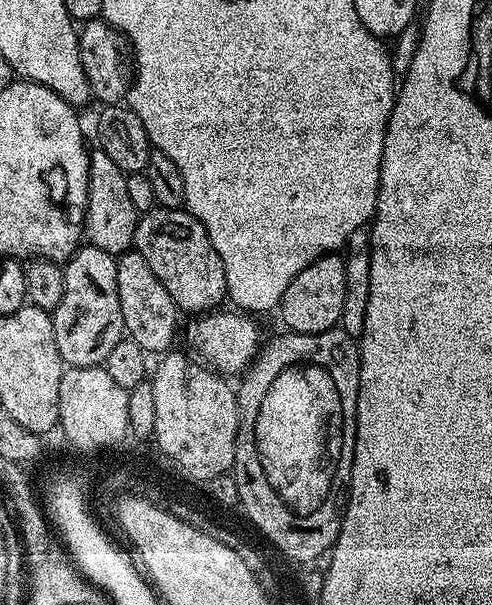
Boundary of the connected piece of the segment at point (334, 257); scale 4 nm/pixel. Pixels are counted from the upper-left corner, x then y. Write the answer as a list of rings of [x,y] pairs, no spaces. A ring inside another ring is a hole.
[[[338,252],[318,257],[285,287],[281,302],[283,324],[292,333],[320,333],[340,324],[345,307],[345,261]]]

